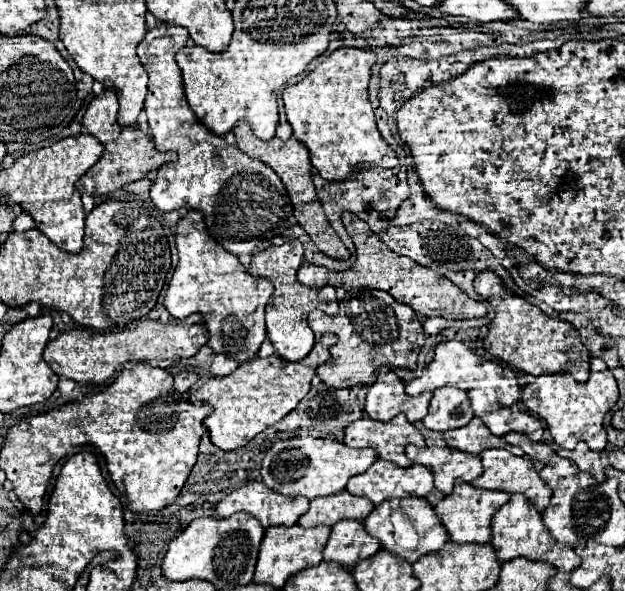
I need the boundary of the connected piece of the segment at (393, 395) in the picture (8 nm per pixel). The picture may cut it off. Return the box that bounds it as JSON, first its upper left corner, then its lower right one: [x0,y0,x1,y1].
[366,369,432,423]

